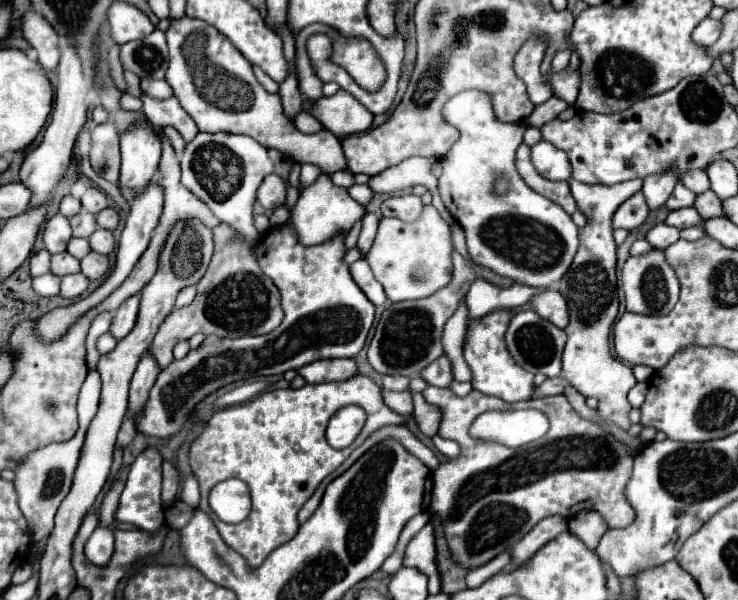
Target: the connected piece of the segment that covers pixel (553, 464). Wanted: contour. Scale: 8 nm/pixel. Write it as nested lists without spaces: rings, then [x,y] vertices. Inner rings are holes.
[[[427,387],[423,397],[429,405],[441,409],[439,435],[457,441],[461,447],[457,459],[433,471],[431,511],[441,517],[453,559],[463,567],[485,565],[489,555],[499,555],[509,549],[525,537],[539,519],[549,515],[567,519],[577,513],[579,503],[589,499],[595,499],[595,509],[605,517],[611,529],[623,529],[633,523],[635,513],[625,499],[625,483],[633,471],[635,455],[603,427],[581,419],[565,395],[505,403],[481,391],[457,397],[451,389]],[[517,407],[535,407],[549,417],[551,429],[543,439],[519,449],[509,449],[469,437],[469,425],[477,415],[491,409]]]

